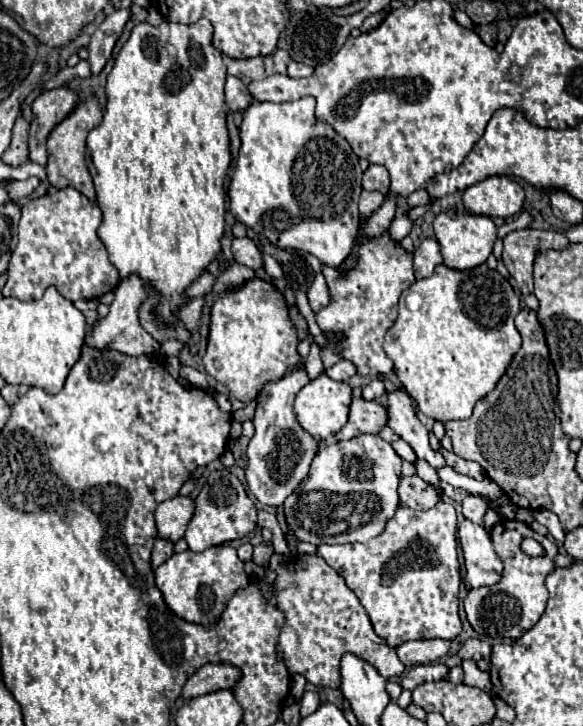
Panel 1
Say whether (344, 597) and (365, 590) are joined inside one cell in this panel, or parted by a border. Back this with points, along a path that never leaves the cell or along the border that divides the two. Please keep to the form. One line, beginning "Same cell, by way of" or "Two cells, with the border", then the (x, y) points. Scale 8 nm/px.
Two cells, with the border (315, 555), (323, 558), (330, 568), (333, 568), (342, 576), (346, 586), (356, 594), (362, 606), (366, 609), (376, 634), (385, 641)

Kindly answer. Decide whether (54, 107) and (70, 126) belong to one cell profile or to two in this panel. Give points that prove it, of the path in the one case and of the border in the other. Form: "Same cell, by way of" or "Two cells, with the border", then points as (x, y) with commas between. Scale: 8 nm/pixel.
Two cells, with the border (45, 167), (48, 161), (47, 139), (52, 128), (55, 128), (56, 124), (59, 124), (68, 116), (76, 107), (77, 101), (79, 101)

